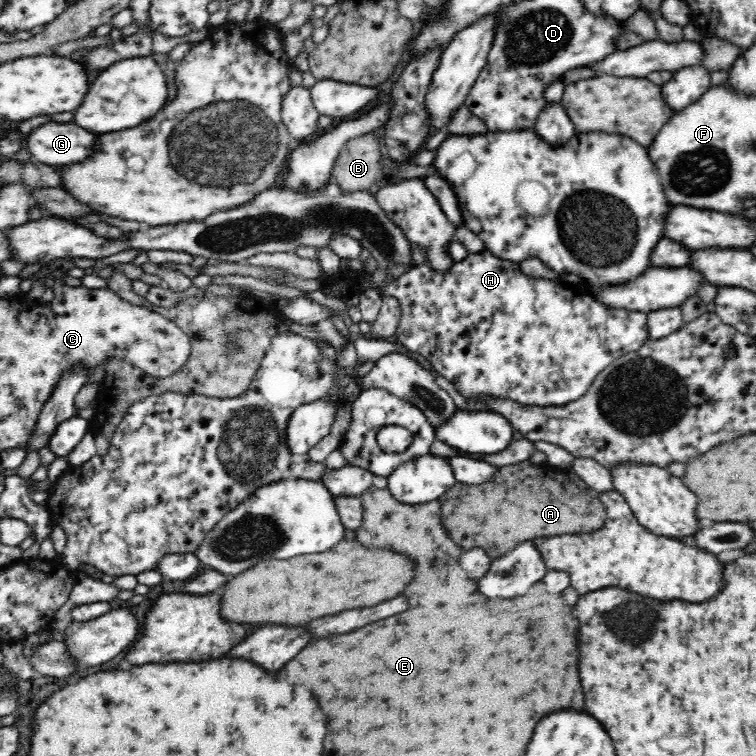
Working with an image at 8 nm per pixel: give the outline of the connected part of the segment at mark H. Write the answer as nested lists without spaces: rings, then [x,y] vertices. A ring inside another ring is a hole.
[[[484,249],[477,253],[469,253],[468,258],[464,258],[460,262],[454,262],[448,274],[440,274],[422,263],[412,266],[405,273],[389,282],[389,285],[384,288],[386,290],[381,292],[381,296],[394,296],[400,301],[400,322],[392,340],[402,344],[408,350],[426,357],[437,372],[452,382],[460,394],[469,401],[477,401],[479,394],[486,394],[508,398],[521,405],[549,407],[564,406],[582,398],[602,370],[612,362],[623,358],[625,354],[640,350],[649,339],[648,313],[602,303],[598,299],[594,299],[592,294],[580,290],[578,287],[556,284],[547,279],[526,276],[520,272],[518,265],[519,263],[516,262],[496,258]]]

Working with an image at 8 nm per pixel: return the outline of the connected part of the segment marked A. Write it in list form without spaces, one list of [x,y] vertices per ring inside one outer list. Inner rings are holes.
[[[526,460],[504,466],[500,472],[502,474],[496,474],[500,476],[498,480],[494,478],[494,482],[480,486],[458,482],[439,499],[442,523],[460,548],[478,547],[495,559],[524,541],[562,534],[590,534],[604,528],[606,505],[598,495],[572,481],[566,469]]]

